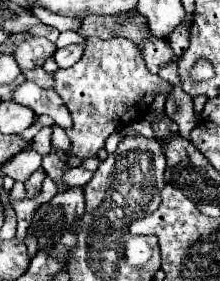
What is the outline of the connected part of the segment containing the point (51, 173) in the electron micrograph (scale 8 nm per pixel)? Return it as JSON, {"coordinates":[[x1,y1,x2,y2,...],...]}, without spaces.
{"coordinates":[[52,151,50,155,44,155,44,163,42,169,48,173,48,177,52,177,54,181,60,181,62,173,64,173,64,163,56,157,56,153]]}

